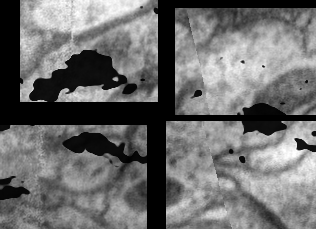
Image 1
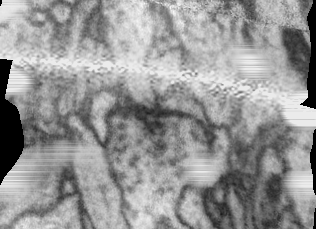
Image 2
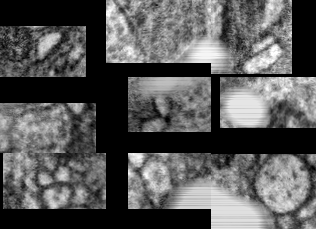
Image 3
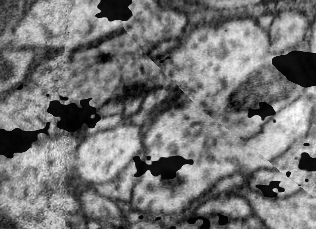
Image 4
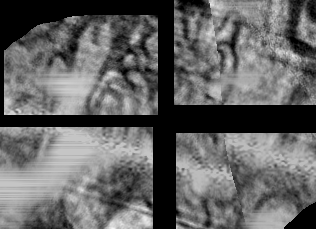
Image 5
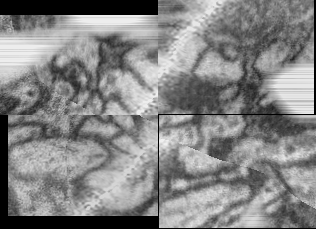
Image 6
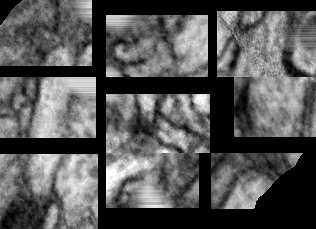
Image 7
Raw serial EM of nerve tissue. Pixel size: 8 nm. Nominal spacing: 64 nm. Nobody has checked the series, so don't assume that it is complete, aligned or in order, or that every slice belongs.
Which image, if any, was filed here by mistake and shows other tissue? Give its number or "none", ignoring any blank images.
3

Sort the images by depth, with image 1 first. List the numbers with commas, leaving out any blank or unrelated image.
1, 4, 2, 7, 5, 6

